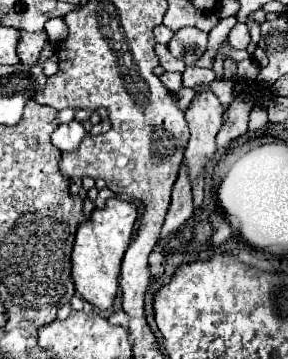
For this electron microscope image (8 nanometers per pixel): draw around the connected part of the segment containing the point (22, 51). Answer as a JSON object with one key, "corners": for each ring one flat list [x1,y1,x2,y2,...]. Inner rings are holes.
{"corners":[[21,31,21,41,19,41,19,47,17,47,17,53,19,53,19,61,23,65,35,65,35,61,39,61,39,53,43,49,43,45,47,43,47,33,41,31,41,33,27,33,27,31]]}

